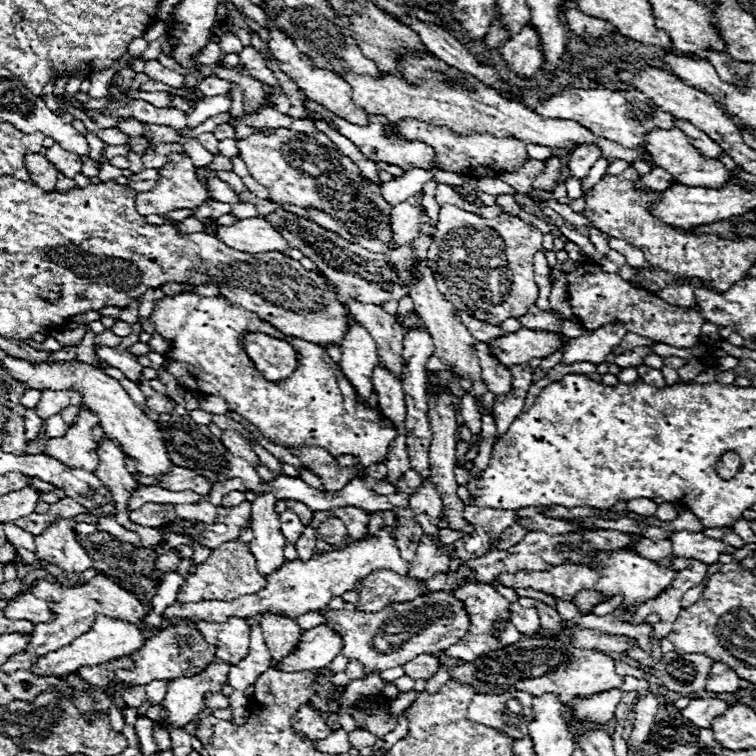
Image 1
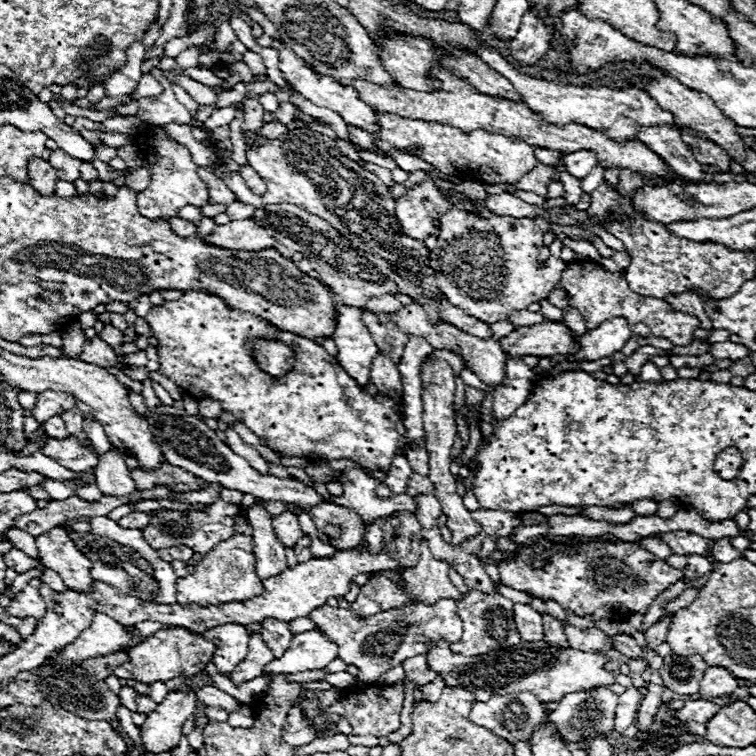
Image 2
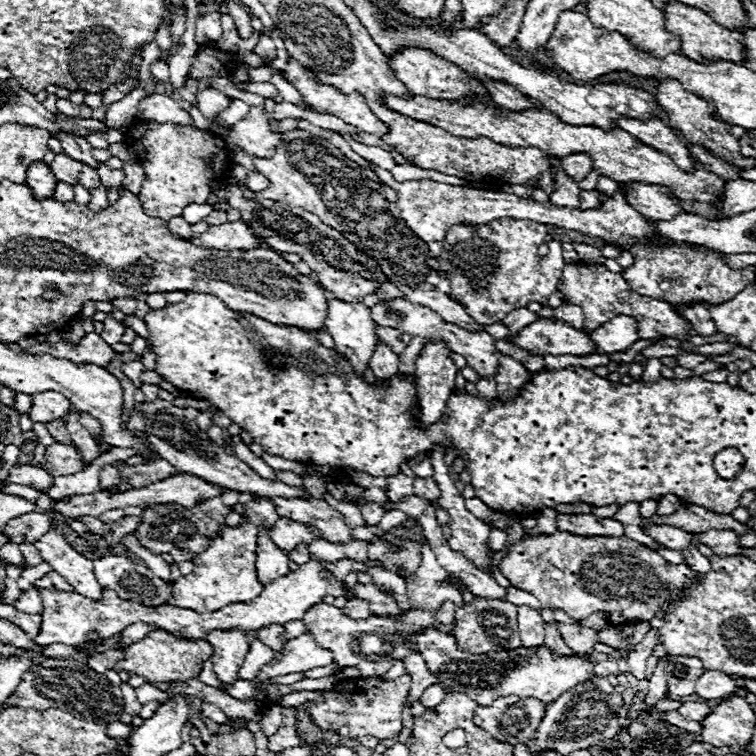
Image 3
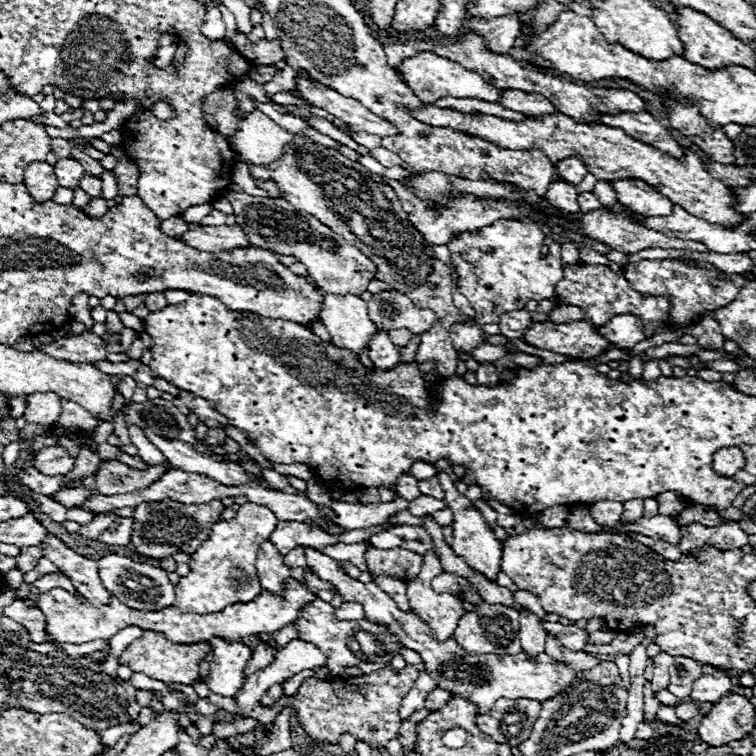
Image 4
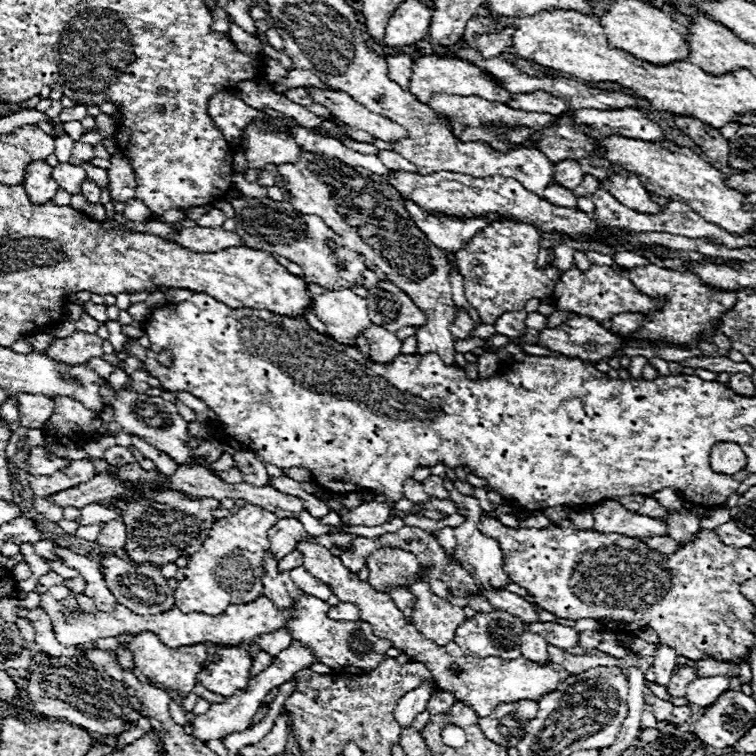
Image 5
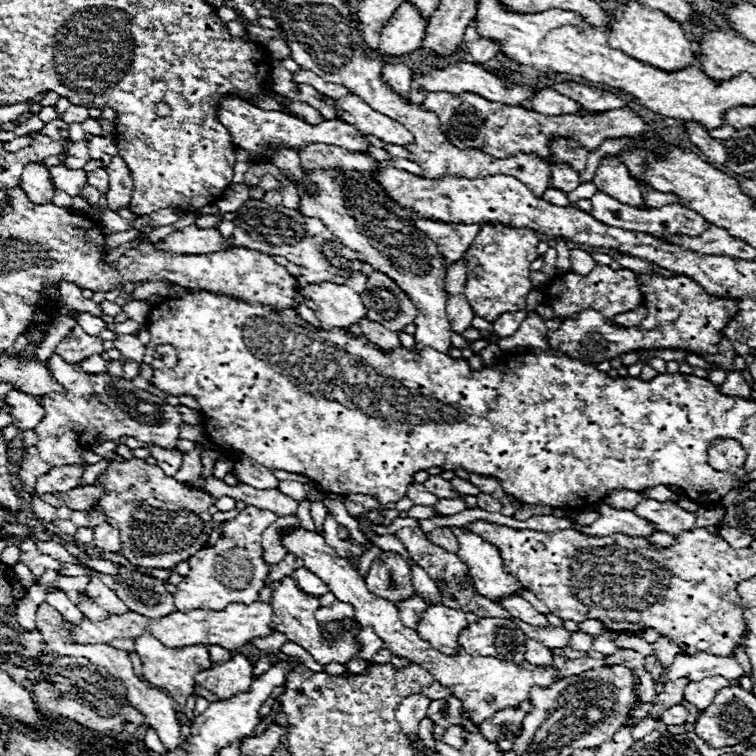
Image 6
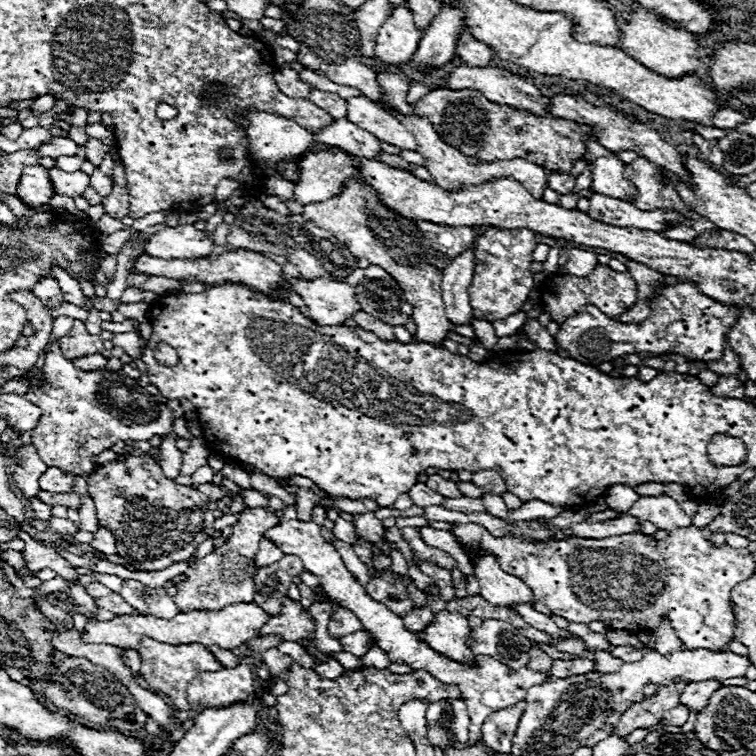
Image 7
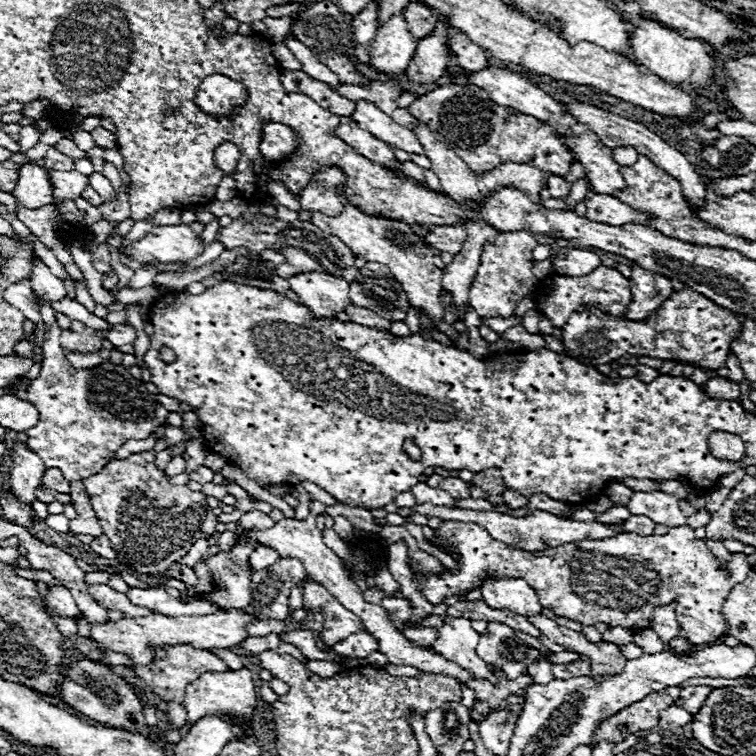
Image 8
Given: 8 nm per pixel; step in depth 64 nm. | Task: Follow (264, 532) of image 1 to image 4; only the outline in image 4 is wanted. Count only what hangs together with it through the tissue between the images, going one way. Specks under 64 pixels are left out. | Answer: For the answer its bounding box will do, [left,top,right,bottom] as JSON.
[258,540,288,594]

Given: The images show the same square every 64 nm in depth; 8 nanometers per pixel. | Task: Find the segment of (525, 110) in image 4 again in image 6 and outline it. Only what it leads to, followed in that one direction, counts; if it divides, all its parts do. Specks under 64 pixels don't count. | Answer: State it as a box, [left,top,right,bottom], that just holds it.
[520,88,586,116]

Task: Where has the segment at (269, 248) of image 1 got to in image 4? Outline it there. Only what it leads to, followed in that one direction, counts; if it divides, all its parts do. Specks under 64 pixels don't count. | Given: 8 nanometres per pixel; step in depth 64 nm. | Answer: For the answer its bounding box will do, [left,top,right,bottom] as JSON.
[178,224,250,250]

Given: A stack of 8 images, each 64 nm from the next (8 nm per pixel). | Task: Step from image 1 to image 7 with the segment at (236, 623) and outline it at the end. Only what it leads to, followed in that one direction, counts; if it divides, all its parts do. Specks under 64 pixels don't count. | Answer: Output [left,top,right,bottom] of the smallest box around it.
[188,662,254,708]

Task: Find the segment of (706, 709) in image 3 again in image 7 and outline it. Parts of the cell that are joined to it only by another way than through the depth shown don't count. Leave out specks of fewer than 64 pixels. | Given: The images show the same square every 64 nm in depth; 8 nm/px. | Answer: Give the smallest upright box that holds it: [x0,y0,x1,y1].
[662,704,688,726]

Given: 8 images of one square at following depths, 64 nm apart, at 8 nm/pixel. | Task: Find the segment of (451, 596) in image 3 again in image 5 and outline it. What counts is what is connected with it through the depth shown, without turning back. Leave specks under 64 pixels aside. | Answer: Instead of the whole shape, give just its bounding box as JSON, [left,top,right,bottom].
[408,570,466,646]

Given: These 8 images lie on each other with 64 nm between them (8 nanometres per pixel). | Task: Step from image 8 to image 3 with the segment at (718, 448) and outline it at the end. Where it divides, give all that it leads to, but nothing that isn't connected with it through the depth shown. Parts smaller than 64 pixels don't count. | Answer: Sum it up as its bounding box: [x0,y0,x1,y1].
[714,448,744,478]

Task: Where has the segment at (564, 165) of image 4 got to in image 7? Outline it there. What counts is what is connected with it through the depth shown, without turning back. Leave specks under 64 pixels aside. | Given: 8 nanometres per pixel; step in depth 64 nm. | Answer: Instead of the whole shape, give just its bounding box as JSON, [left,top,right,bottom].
[548,172,576,194]

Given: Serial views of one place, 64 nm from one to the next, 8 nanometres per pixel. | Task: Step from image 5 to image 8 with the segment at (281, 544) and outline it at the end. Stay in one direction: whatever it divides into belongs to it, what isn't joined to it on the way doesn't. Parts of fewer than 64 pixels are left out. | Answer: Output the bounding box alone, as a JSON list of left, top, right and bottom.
[250,546,278,572]

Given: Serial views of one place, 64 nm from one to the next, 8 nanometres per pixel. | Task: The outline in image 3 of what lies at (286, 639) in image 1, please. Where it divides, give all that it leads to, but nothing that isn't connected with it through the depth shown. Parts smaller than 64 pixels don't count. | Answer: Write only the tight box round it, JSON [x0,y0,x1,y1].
[258,624,286,652]

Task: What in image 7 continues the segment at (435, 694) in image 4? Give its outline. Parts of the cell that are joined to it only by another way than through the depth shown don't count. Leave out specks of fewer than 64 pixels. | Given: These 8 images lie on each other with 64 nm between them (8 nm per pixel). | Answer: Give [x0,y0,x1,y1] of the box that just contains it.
[426,700,470,746]

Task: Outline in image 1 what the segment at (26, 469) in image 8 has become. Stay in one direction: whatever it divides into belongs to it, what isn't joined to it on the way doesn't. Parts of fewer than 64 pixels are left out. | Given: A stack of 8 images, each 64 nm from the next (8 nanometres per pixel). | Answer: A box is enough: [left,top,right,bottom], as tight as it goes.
[44,408,100,472]

